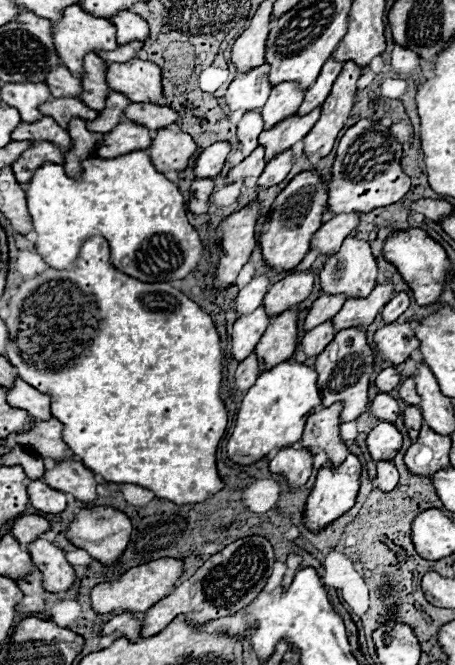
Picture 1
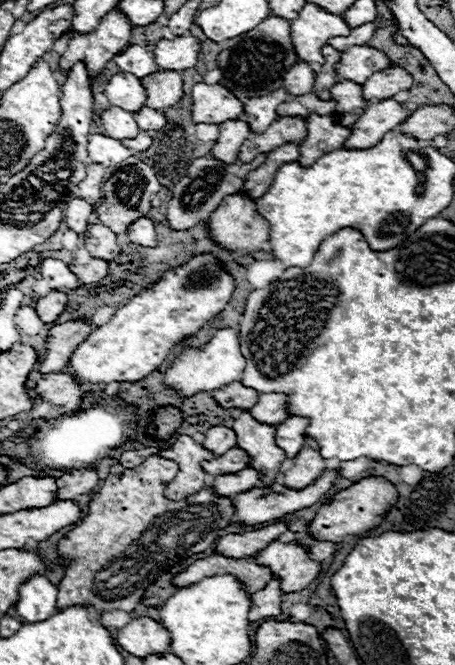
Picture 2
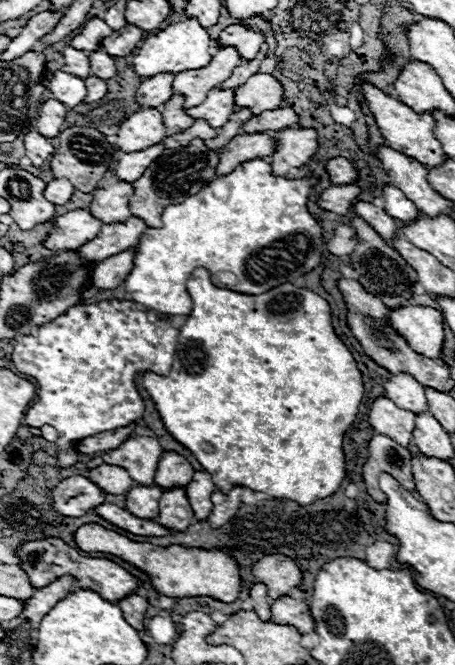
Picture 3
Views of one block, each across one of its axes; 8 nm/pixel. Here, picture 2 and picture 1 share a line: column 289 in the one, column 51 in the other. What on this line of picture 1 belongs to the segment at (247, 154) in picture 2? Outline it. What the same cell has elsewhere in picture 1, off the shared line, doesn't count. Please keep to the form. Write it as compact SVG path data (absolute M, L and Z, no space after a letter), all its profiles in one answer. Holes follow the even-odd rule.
M44 116L42 120L34 122L34 124L26 124L26 122L20 122L16 126L16 130L12 132L12 140L16 142L22 142L22 140L46 140L46 142L52 142L56 146L60 146L62 150L66 148L72 148L72 138L70 134L60 128L50 116Z

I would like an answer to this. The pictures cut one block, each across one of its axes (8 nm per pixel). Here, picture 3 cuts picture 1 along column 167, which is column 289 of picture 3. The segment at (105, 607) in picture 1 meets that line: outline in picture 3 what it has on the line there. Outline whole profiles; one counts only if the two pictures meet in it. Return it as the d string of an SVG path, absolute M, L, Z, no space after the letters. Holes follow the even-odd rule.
M282 554L264 556L262 560L258 560L252 566L252 572L258 578L258 582L268 586L272 600L290 596L290 592L294 588L300 588L300 584L302 584L300 568L296 566L294 560L290 560L288 556L282 556Z

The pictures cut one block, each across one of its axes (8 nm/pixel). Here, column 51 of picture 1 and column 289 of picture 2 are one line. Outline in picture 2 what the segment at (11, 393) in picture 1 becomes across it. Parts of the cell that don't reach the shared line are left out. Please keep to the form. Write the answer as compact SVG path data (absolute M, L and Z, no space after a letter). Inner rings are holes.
M276 392L262 394L262 396L258 396L258 404L254 408L250 408L250 412L258 422L278 424L278 422L282 422L282 420L286 420L290 416L288 396L276 394Z

